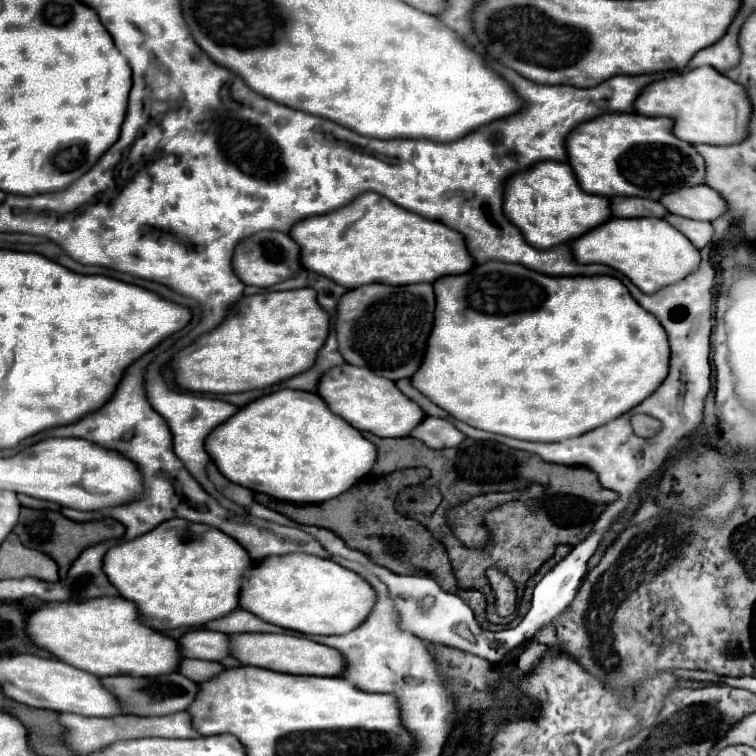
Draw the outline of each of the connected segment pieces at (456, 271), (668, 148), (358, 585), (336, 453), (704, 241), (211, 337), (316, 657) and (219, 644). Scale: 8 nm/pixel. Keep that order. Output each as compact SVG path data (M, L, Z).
M374 192L358 196L352 204L336 212L298 222L290 230L290 236L302 248L302 264L306 270L322 274L350 290L372 282L392 286L434 284L438 278L460 276L474 268L474 260L460 232L446 228L442 222L432 222L402 210Z
M614 114L592 120L592 124L582 124L582 128L578 128L578 132L572 132L570 140L566 142L566 148L570 148L570 166L578 176L580 188L604 198L638 196L660 200L664 194L670 194L674 190L706 184L706 164L702 154L692 144L676 138L672 128L674 120L670 118L650 118L642 114Z
M294 554L256 562L240 592L240 606L262 620L312 636L336 636L356 630L376 606L374 588L356 572L318 556Z
M278 390L232 416L210 436L210 456L230 480L296 504L320 504L354 488L376 464L376 446L312 392Z
M666 216L666 222L670 222L676 230L680 230L698 250L706 246L714 246L714 228L706 222L694 222L694 220L682 220L682 216Z
M288 290L288 292L268 292L256 296L244 296L234 304L234 312L212 332L200 336L192 346L184 348L174 358L176 382L190 392L210 392L210 394L234 394L268 388L286 378L298 376L316 364L318 350L324 346L330 330L330 314L316 302L316 290Z
M232 634L232 640L236 648L232 656L246 666L258 666L286 674L312 674L312 676L338 676L346 668L346 664L342 662L342 654L338 650L312 642L308 638L296 638L290 634Z
M192 630L178 640L182 656L220 662L230 656L230 636L212 630Z

